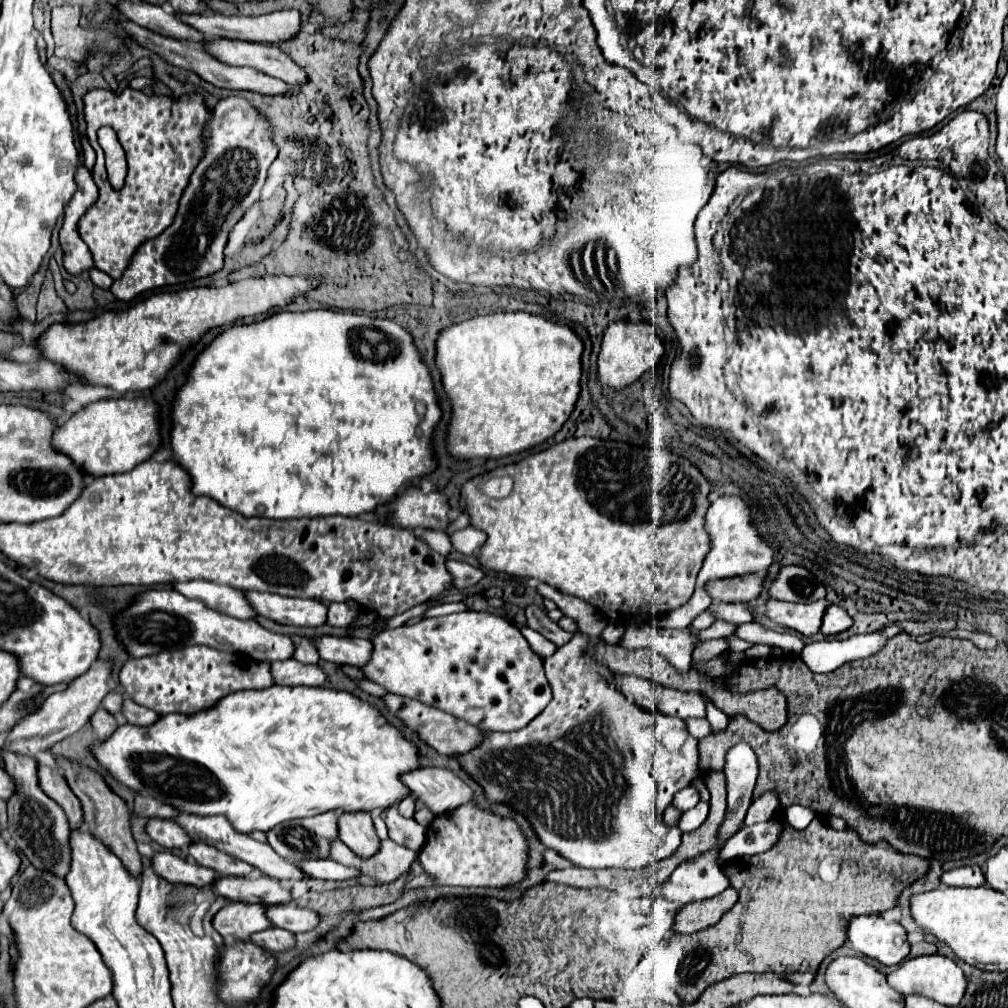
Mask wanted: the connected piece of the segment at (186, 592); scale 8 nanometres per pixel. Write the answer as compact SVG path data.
M192 580L192 582L176 582L174 590L190 600L204 600L204 604L212 610L224 612L236 618L254 618L256 612L244 600L242 590L234 590L232 586L222 586L208 580Z

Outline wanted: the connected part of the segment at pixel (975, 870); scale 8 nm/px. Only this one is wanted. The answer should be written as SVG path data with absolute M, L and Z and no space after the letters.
M960 866L954 870L948 870L940 878L942 886L980 886L986 884L984 874L978 866Z

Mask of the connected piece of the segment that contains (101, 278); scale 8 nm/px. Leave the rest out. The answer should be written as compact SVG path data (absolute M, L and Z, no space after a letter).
M90 268L88 274L90 274L90 278L92 278L92 282L94 282L96 286L100 286L100 288L110 288L112 278L110 278L108 274L104 274L102 270L98 270L98 268Z

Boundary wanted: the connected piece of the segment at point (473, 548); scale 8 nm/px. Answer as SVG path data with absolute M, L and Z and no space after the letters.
M464 528L464 530L458 530L450 536L450 542L452 542L452 548L464 556L470 556L470 554L476 554L478 548L484 544L486 540L486 534L476 530L476 528Z

